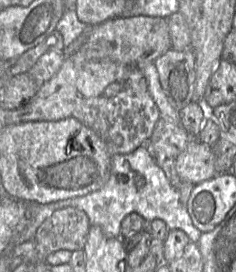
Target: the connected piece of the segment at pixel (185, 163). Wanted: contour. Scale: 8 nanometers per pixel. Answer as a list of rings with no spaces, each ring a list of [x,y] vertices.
[[[192,137],[187,147],[175,159],[175,167],[182,181],[197,185],[217,175],[212,147]]]

